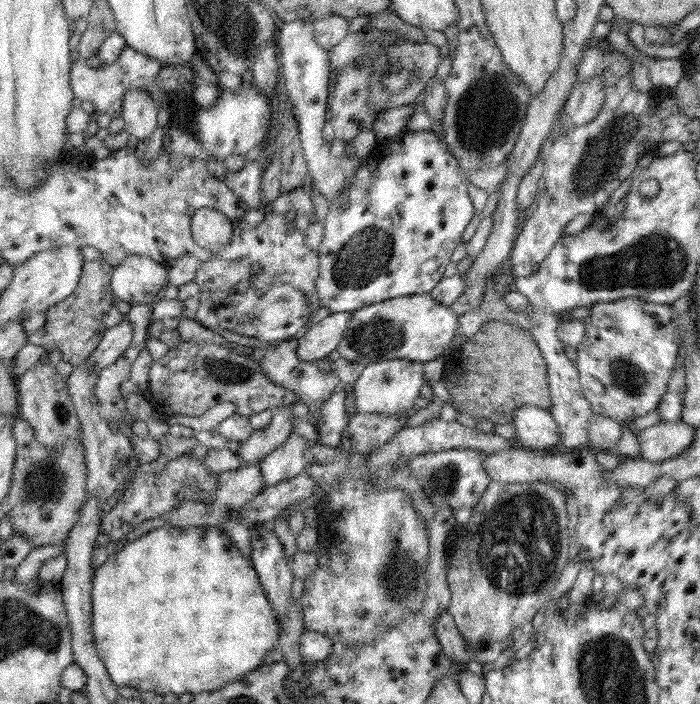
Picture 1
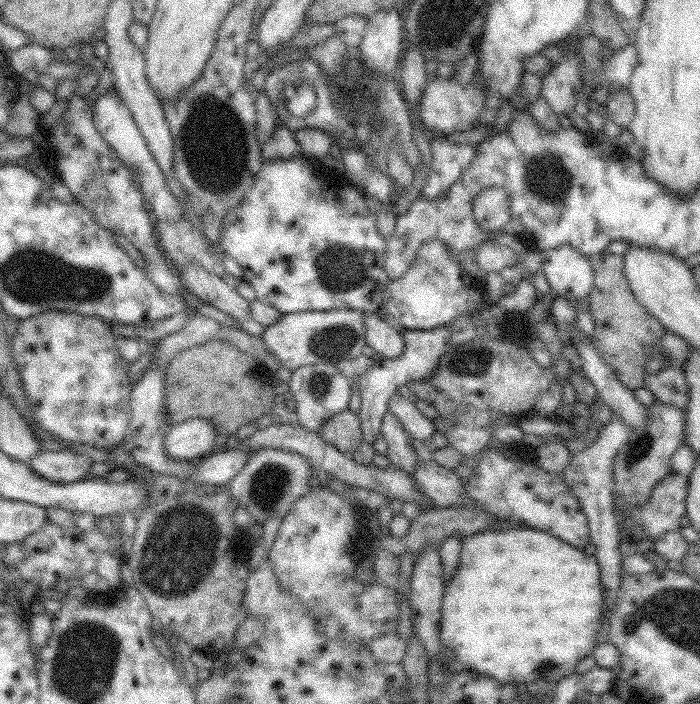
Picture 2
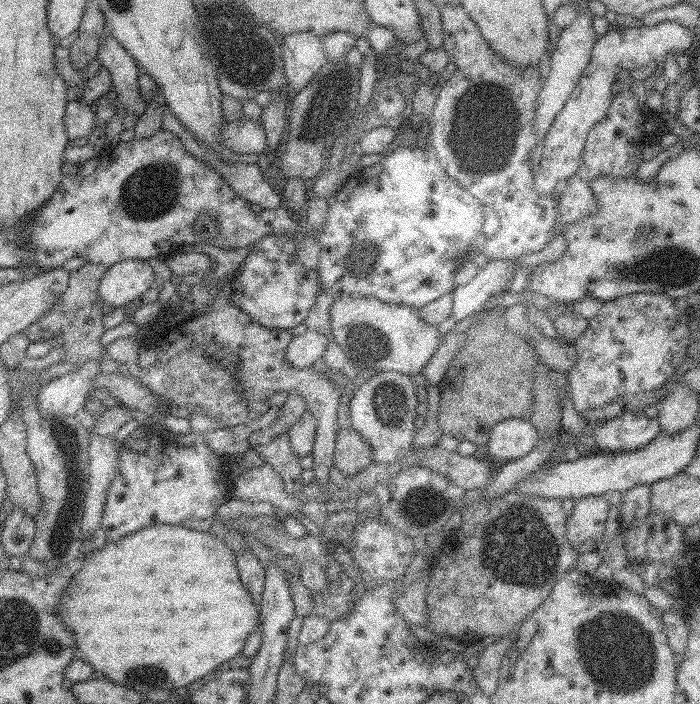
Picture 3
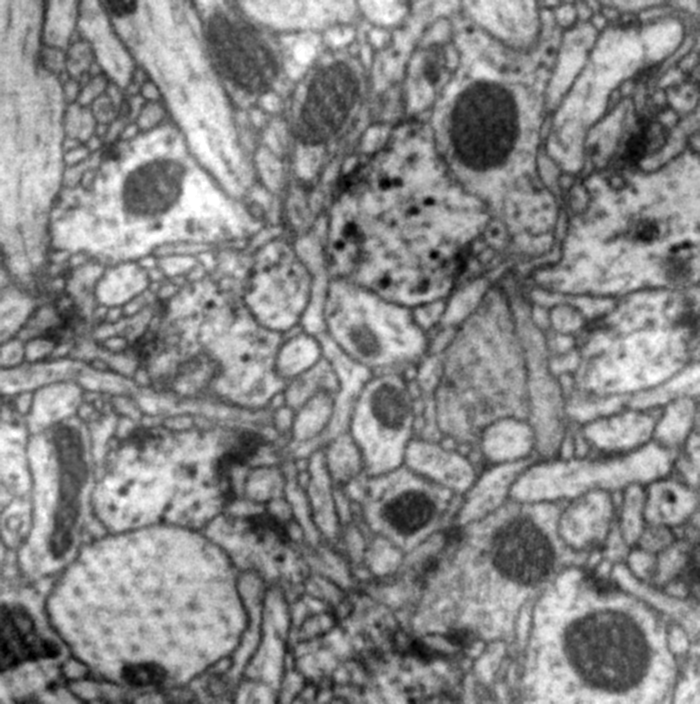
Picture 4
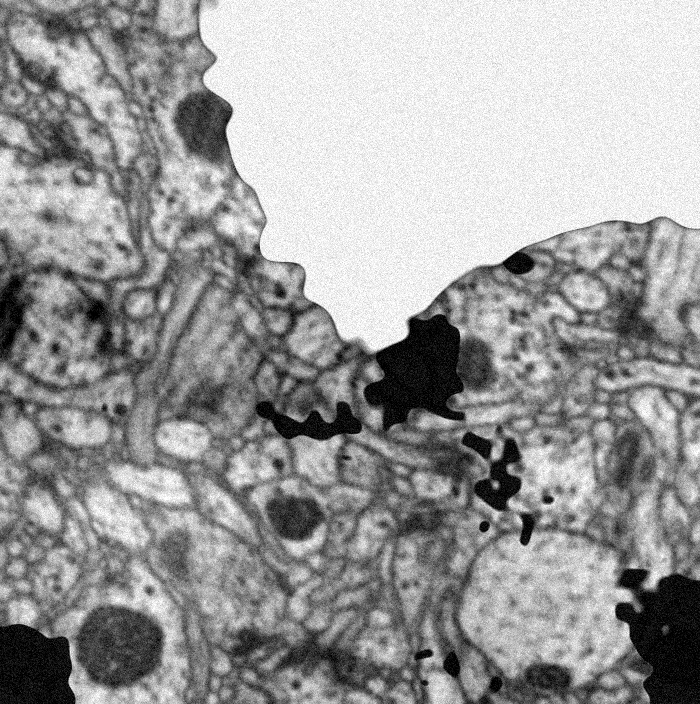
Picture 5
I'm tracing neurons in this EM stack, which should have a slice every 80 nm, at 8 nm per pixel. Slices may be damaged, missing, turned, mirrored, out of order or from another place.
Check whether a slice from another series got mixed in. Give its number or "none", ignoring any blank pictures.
none

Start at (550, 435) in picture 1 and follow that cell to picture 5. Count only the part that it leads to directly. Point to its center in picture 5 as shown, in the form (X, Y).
(187, 440)

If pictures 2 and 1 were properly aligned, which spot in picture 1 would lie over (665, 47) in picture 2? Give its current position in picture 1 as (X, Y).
(38, 56)

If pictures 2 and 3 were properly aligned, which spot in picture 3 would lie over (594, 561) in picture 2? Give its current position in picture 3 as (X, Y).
(97, 562)

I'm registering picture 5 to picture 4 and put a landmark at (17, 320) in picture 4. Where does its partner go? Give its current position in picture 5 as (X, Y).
(685, 323)

